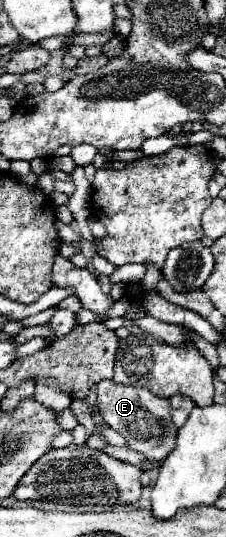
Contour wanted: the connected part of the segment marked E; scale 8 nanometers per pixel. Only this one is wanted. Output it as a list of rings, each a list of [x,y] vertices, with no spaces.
[[[103,379],[97,385],[97,405],[103,413],[105,423],[111,429],[119,431],[129,441],[129,447],[143,453],[149,461],[163,461],[169,455],[169,451],[175,447],[177,427],[171,421],[167,399],[161,399],[147,389],[117,385],[109,379]]]

